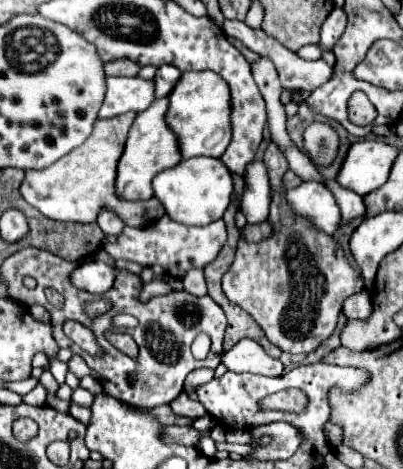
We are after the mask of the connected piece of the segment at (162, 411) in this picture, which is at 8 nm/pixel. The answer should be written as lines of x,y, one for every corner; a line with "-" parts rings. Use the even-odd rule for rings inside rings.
169,405
154,407
154,409
152,409
152,413
154,413
154,415
156,415
156,419
164,425
190,425
190,423
192,423
192,419
186,419
186,417
176,419
176,417
172,415
172,410

